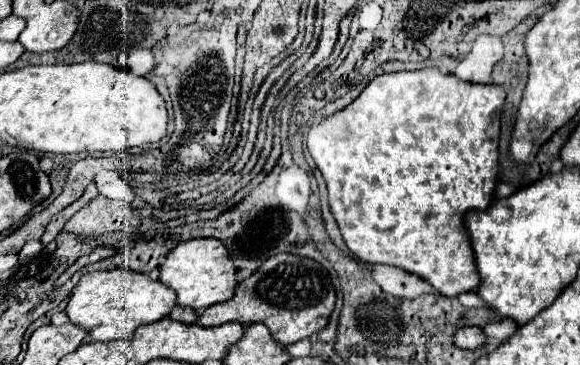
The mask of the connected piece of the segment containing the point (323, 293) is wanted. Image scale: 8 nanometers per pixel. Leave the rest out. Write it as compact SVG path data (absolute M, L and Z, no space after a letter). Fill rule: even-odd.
M275 254L269 260L263 262L263 266L253 272L247 280L243 280L237 286L237 292L231 300L227 302L219 302L213 304L211 308L207 308L201 316L199 316L199 326L219 326L223 322L241 322L241 324L255 324L255 322L263 322L267 324L267 328L271 330L271 334L275 336L275 340L279 340L281 346L289 346L301 338L309 338L311 334L323 330L329 324L329 318L333 314L335 308L335 288L331 284L331 276L329 272L315 260L311 258L301 258L295 254Z

